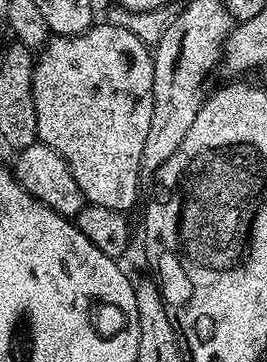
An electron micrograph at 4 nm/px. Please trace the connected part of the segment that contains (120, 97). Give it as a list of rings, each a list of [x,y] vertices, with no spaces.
[[[108,21],[98,22],[89,28],[84,35],[53,35],[40,48],[33,65],[33,100],[35,101],[35,121],[37,122],[37,138],[46,143],[55,153],[59,153],[67,161],[75,181],[79,181],[79,189],[85,195],[86,204],[103,205],[107,209],[115,209],[126,213],[137,203],[137,186],[140,185],[143,172],[141,170],[141,154],[143,141],[147,141],[147,129],[151,126],[151,109],[153,108],[153,56],[150,48],[135,33],[123,29]]]

